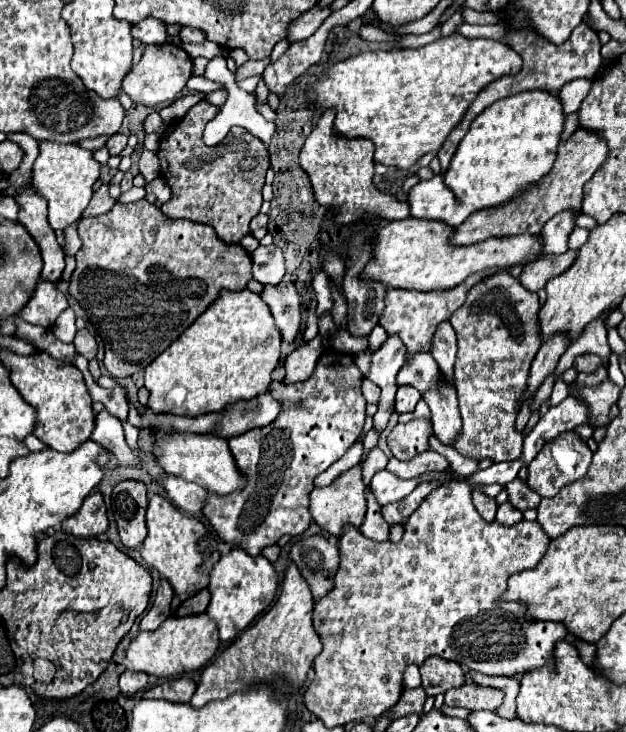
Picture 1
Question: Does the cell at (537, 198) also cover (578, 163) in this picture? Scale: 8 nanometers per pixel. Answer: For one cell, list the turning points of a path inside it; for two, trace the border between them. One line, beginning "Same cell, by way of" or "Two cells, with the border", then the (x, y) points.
Same cell, by way of (556, 183)

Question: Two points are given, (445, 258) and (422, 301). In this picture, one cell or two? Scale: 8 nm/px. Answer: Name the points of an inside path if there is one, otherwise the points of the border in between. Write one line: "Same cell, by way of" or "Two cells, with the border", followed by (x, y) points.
Two cells, with the border (388, 289), (416, 290), (419, 292), (445, 291), (449, 288), (456, 288), (459, 284), (464, 283), (470, 275), (483, 271)

